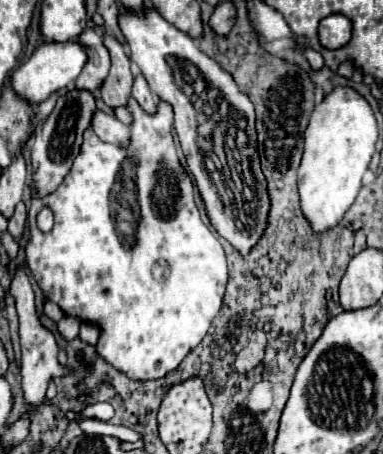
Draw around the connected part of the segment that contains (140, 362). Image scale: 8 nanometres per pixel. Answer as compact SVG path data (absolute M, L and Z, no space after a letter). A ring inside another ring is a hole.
M129 99L127 109L133 115L133 123L131 123L131 145L127 149L121 149L117 145L105 143L101 141L91 129L85 131L85 141L81 147L79 157L73 161L73 169L71 173L65 177L65 181L57 187L55 193L51 193L49 197L43 199L33 199L27 211L27 225L31 231L31 239L27 243L27 265L37 281L37 285L41 287L43 295L47 301L57 303L65 315L69 317L77 317L81 321L89 321L101 327L101 337L97 343L97 351L99 355L111 363L117 371L125 373L131 379L159 379L165 377L169 371L177 369L179 363L183 361L183 357L201 343L201 339L207 335L207 329L211 325L211 319L219 313L221 303L223 303L223 293L227 287L227 261L225 261L225 251L219 243L219 239L215 237L215 233L203 223L201 213L197 209L195 203L195 187L191 177L187 175L187 171L181 167L177 153L175 153L175 143L173 143L173 109L171 105L159 101L155 115L145 113L139 103L135 99ZM43 207L49 207L53 211L55 217L55 225L49 233L43 235L43 231L39 231L35 217Z

